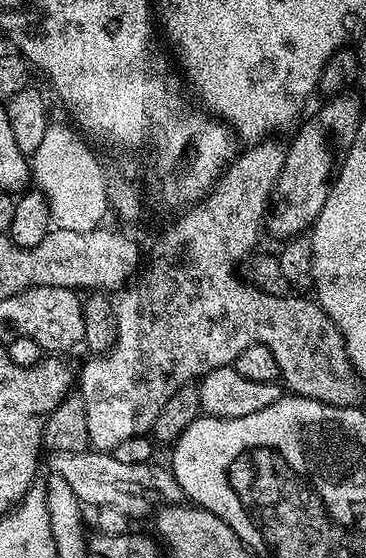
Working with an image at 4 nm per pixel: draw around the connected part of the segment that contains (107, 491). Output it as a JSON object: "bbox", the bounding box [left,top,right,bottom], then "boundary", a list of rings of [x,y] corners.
{"bbox":[48,448,185,516],"boundary":[[[91,448],[80,454],[74,452],[53,453],[48,462],[51,473],[62,476],[74,492],[74,496],[85,507],[109,506],[118,508],[130,516],[155,511],[162,506],[174,506],[185,501],[182,488],[167,465],[156,466],[155,461],[122,464],[110,452],[97,452]]]}

